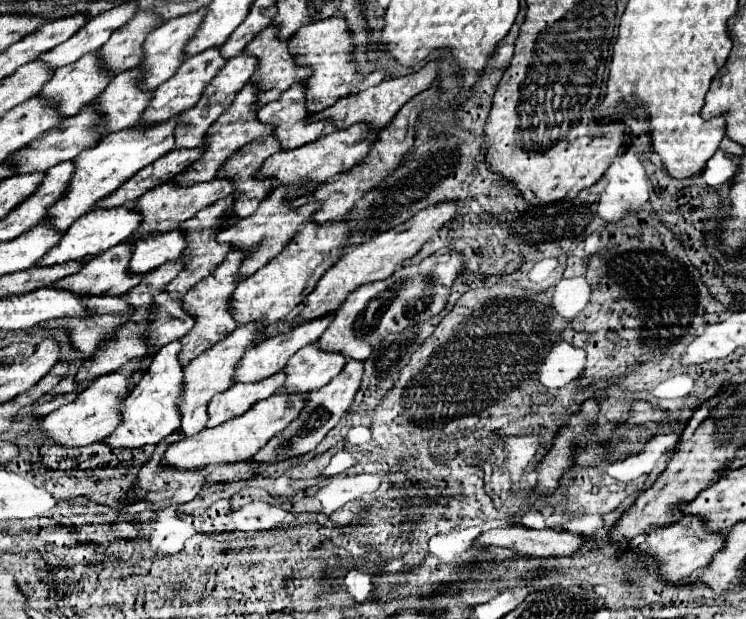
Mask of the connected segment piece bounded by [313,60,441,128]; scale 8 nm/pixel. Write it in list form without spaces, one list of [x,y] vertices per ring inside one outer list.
[[[433,60],[429,62],[427,66],[423,66],[419,72],[415,74],[407,74],[407,76],[397,76],[397,78],[389,78],[389,80],[383,80],[381,84],[377,86],[371,86],[367,90],[361,90],[357,94],[349,94],[349,96],[343,96],[339,98],[333,106],[329,106],[327,110],[319,112],[319,114],[313,114],[313,118],[331,118],[335,122],[337,128],[343,128],[343,126],[351,126],[351,122],[369,122],[371,126],[379,128],[379,126],[387,126],[395,114],[399,112],[399,108],[409,102],[413,96],[417,96],[419,92],[427,90],[433,80],[437,78],[437,70],[441,66],[441,60]]]

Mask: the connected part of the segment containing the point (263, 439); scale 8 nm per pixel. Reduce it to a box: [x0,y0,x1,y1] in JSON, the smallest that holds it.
[163,392,307,470]

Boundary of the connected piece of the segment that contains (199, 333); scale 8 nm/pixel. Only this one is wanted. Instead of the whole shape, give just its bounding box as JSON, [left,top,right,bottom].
[179,250,247,364]

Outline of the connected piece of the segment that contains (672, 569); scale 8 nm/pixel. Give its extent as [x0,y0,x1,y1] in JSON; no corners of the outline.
[637,516,725,582]

